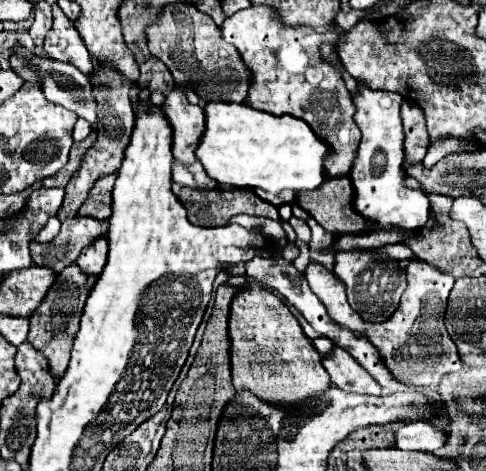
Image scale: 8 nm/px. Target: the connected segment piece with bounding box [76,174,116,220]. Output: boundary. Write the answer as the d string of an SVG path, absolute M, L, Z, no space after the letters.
M108 174L106 178L100 178L94 184L94 190L90 190L86 202L80 206L76 216L92 216L98 220L108 220L112 210L112 188L116 182L116 174Z

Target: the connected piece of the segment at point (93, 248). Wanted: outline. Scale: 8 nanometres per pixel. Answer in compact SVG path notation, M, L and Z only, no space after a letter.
M102 234L102 238L96 238L96 242L92 242L90 246L86 246L86 250L82 250L82 254L78 256L78 266L82 268L84 274L98 276L102 272L102 266L106 266L106 254L108 242L106 236Z

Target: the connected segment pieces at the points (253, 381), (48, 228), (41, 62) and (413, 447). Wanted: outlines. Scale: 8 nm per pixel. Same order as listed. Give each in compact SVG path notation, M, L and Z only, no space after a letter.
M246 282L236 290L236 298L230 302L228 338L232 382L236 390L242 390L242 386L246 386L250 392L254 390L256 396L262 396L270 402L294 406L300 404L306 396L316 394L316 390L328 388L330 384L330 378L322 366L322 356L314 350L312 342L302 332L296 316L282 300L274 296L274 292L258 284Z
M50 218L50 222L42 228L42 232L36 236L36 240L38 242L48 242L48 240L54 238L54 234L58 234L58 230L60 230L60 220L58 218Z
M16 50L16 56L10 58L10 64L12 64L12 70L16 74L20 74L26 82L40 82L42 92L46 94L46 98L50 102L76 112L80 118L86 118L90 124L96 124L96 102L92 98L92 86L90 86L86 74L82 74L78 68L64 64L64 62L30 56L26 50Z
M412 420L408 424L402 424L394 432L394 448L406 450L406 452L434 454L446 442L448 442L446 434L442 434L438 428L430 426L424 420Z

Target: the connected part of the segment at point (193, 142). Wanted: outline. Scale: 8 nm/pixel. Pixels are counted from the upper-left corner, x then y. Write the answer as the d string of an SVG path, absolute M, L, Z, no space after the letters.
M172 88L162 104L172 128L172 156L182 164L196 160L194 150L204 130L204 110L200 104L190 104L182 88Z

